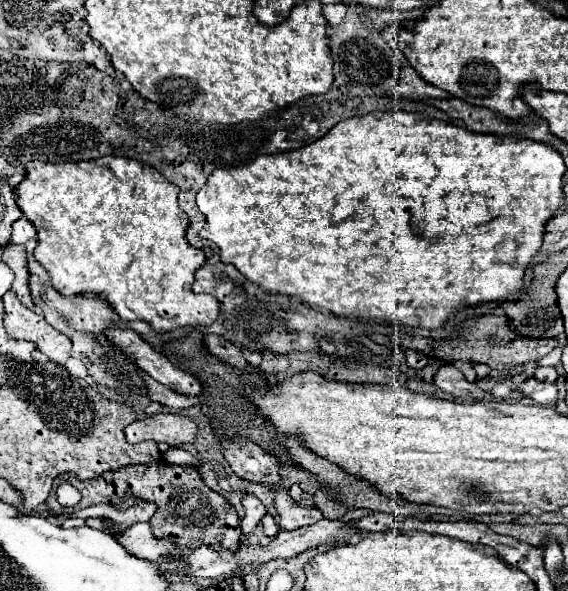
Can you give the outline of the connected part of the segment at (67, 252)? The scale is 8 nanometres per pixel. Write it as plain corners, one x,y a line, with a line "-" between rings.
100,157
96,161
80,161
80,163
42,163
42,161
30,161
26,165
26,177
16,189
16,203
22,209
22,213
34,223
38,231
38,247
34,249
36,261
50,273
52,287
62,295
104,295
106,301
114,307
114,311
120,315
122,321
144,321
148,323
154,333
170,333
178,327
186,325
212,325
218,319
220,303
214,295
196,295
192,291
194,275
196,271
206,263
206,255
200,249
194,249
186,241
186,229
188,229
188,217
178,207
178,187
166,181
154,167
148,167
140,161
132,161
126,157

